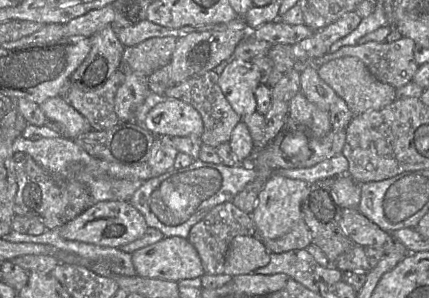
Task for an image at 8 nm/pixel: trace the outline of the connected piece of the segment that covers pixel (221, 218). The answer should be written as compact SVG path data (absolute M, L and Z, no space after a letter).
M231 201L212 208L190 230L188 241L196 249L205 274L221 275L224 272L225 257L229 245L236 236L255 236L256 229L250 214L240 210Z

